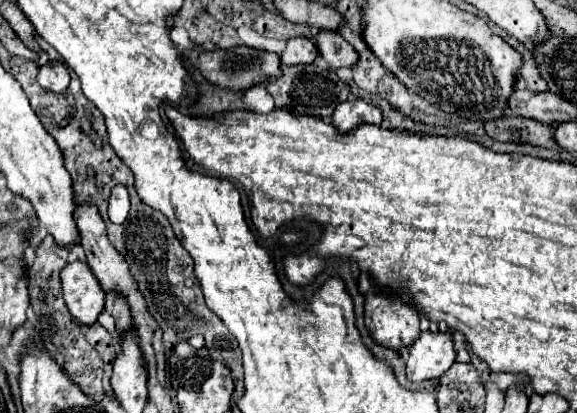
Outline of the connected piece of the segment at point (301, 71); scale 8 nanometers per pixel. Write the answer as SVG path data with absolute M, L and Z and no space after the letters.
M316 64L306 66L284 66L282 76L268 82L266 90L272 94L276 108L288 108L296 116L316 116L328 122L328 114L350 96L350 86L338 78L334 70L318 68Z

